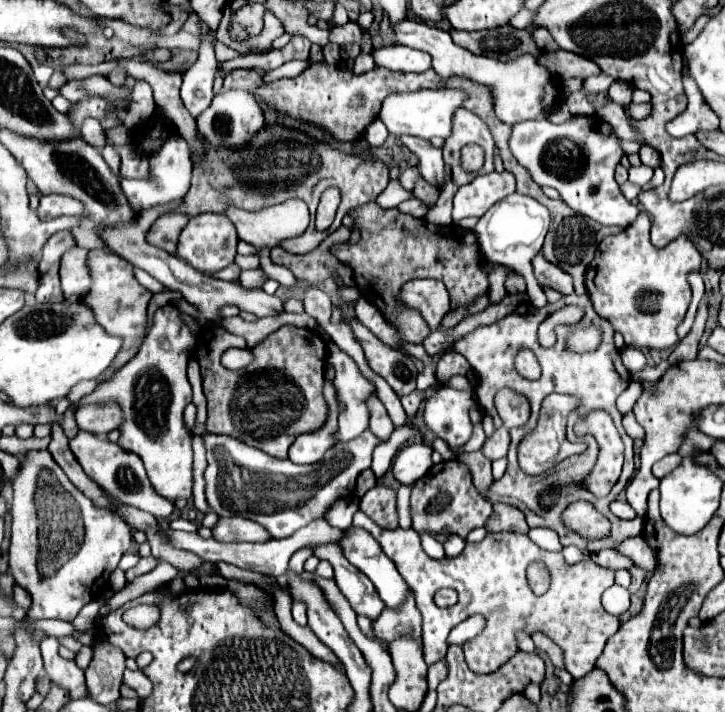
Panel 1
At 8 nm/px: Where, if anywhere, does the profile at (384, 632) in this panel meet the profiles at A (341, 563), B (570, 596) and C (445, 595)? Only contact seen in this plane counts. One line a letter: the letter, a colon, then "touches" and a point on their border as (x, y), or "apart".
A: touches (378, 615)
B: touches (419, 612)
C: apart

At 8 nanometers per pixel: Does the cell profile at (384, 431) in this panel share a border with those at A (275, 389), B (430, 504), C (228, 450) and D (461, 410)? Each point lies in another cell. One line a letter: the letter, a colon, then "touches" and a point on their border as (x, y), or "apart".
A: apart
B: apart
C: touches (374, 433)
D: apart

